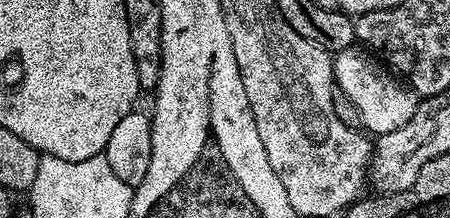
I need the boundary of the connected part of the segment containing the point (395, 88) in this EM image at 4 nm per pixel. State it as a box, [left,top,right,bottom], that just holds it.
[333,45,420,135]

